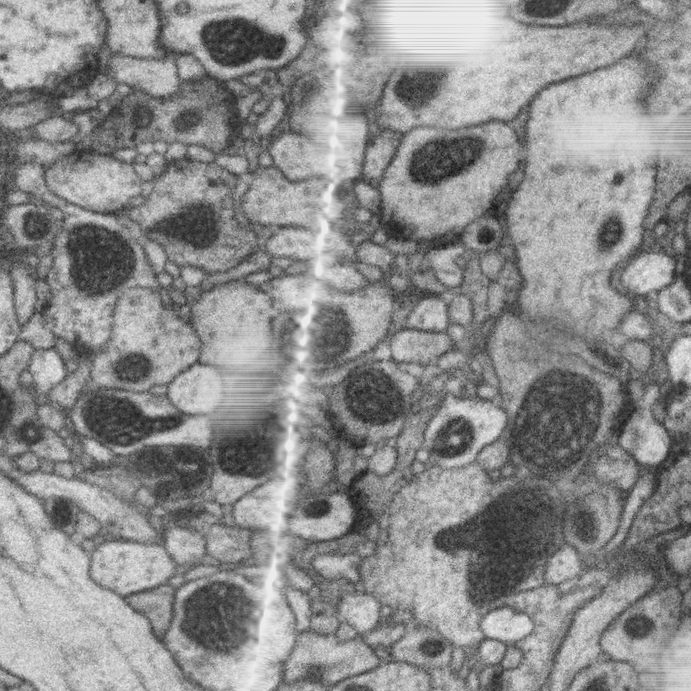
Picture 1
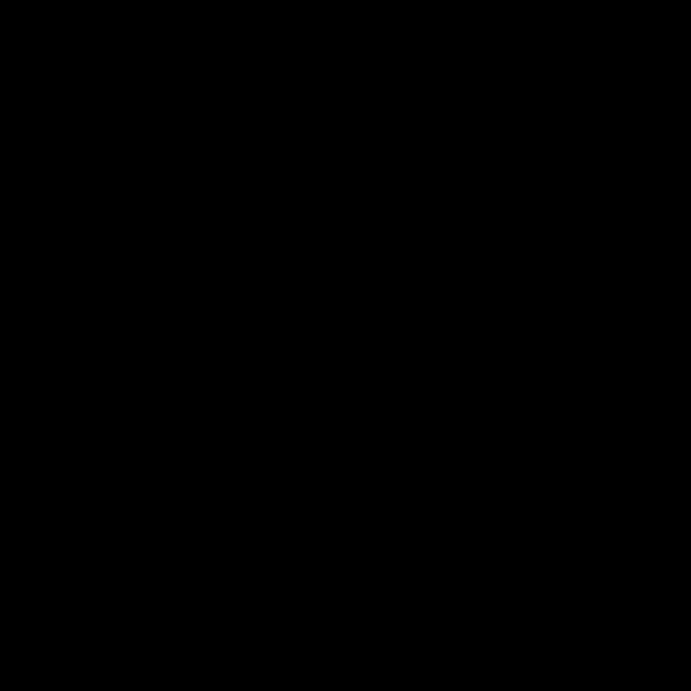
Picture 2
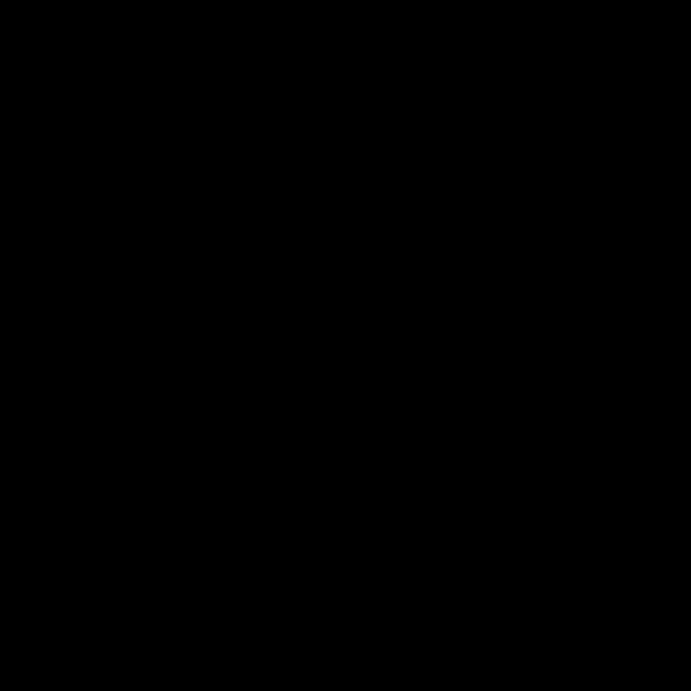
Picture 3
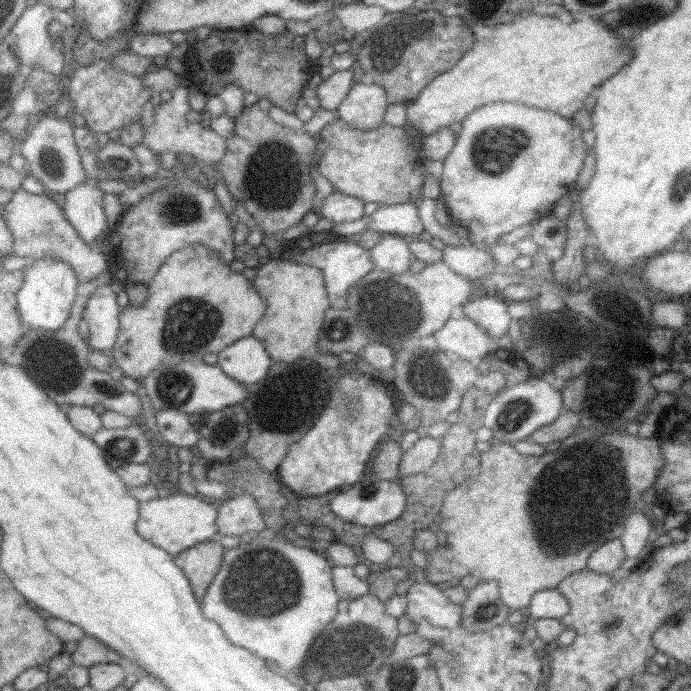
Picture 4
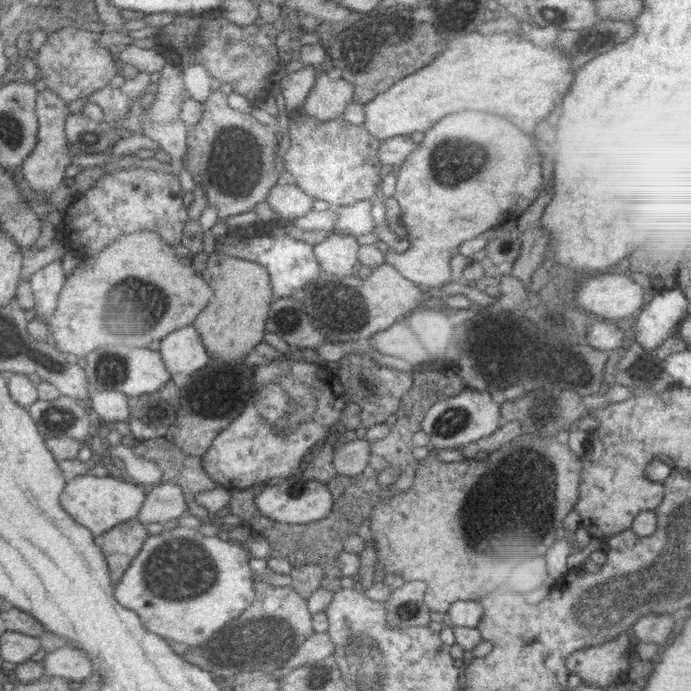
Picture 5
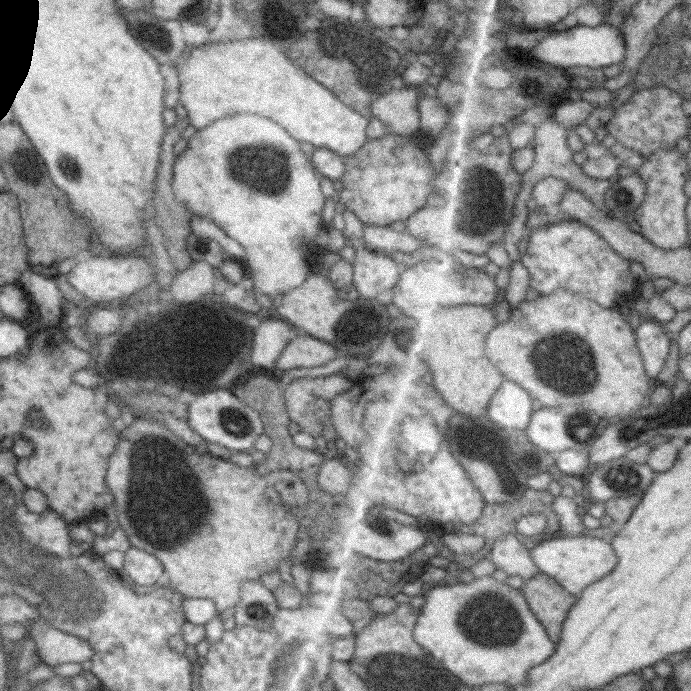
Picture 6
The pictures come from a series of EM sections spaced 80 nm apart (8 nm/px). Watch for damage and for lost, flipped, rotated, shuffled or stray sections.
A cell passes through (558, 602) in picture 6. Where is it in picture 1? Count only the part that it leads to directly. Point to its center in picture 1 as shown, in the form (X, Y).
(158, 605)

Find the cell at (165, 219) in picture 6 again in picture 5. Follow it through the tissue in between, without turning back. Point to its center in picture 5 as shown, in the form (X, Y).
(534, 243)

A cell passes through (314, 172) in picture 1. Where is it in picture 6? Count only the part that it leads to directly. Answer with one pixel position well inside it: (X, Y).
(399, 109)

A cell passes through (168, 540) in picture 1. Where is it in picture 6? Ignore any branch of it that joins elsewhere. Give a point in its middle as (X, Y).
(506, 553)

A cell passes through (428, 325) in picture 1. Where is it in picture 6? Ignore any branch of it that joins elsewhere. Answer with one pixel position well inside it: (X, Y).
(271, 339)

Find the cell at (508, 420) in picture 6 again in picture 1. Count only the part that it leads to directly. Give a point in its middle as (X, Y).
(200, 391)

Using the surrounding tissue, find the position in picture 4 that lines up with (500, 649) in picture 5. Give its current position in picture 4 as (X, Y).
(585, 635)

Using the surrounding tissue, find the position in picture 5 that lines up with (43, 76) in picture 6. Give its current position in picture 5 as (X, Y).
(686, 100)

